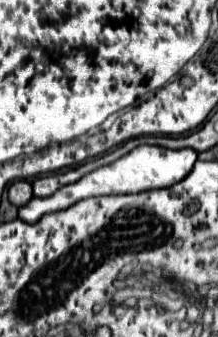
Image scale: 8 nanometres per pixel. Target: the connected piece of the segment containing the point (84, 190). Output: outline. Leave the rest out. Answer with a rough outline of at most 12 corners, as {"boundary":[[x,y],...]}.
{"boundary":[[139,145],[51,197],[33,197],[19,219],[99,197],[183,181],[193,149]]}

